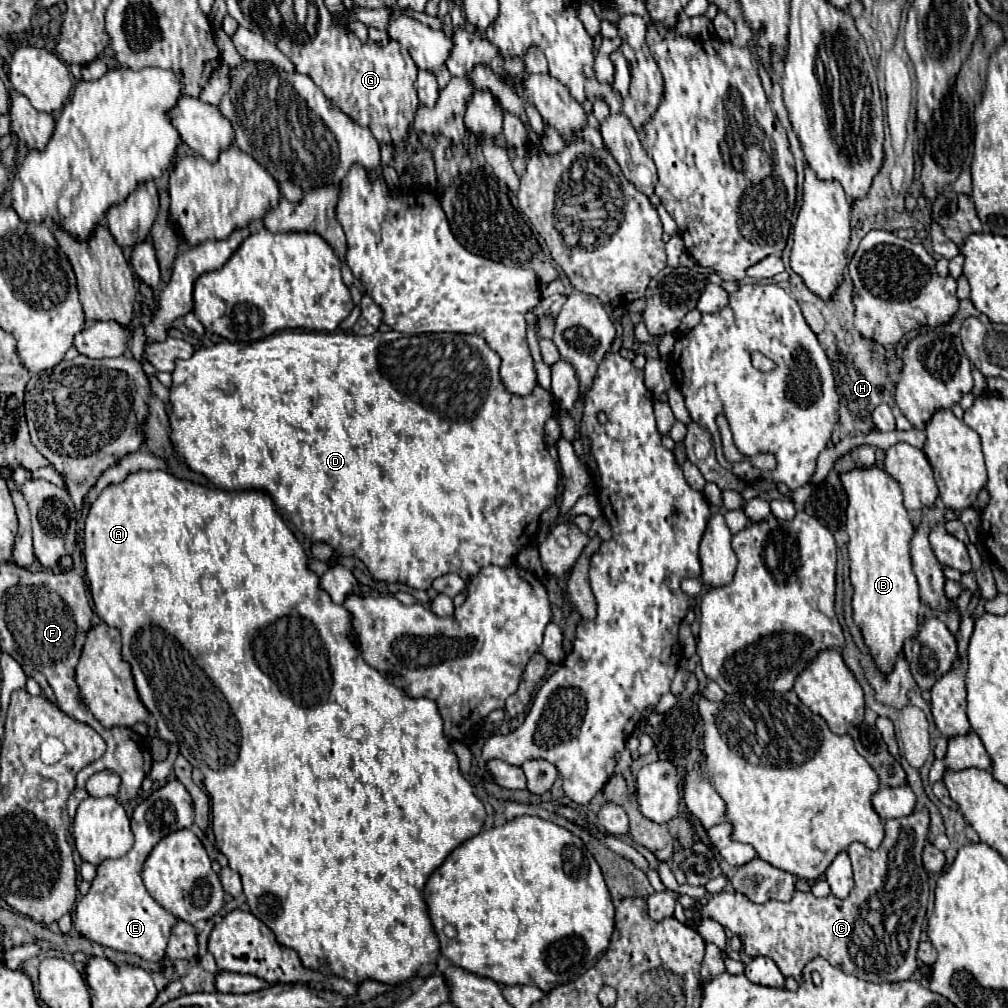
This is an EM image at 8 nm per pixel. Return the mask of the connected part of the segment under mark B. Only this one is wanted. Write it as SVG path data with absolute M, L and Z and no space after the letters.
M851 470L841 474L841 482L849 496L847 534L853 586L853 620L859 626L863 642L873 660L877 660L881 668L889 668L889 664L903 654L905 642L915 636L919 626L919 584L911 570L909 558L909 542L915 528L903 506L899 484L885 470Z

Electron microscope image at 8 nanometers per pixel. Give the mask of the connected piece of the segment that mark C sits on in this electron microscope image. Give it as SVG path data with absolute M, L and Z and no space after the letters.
M923 808L905 818L885 820L885 838L877 850L869 850L859 842L851 844L847 854L853 872L857 872L857 882L845 900L833 894L817 898L813 892L795 892L789 902L755 904L739 892L719 892L701 904L695 914L699 918L709 916L729 928L743 938L747 956L771 958L783 976L795 978L797 984L801 984L805 964L817 956L867 982L909 980L917 970L917 944L929 898L927 872L921 864L927 826L929 812Z

